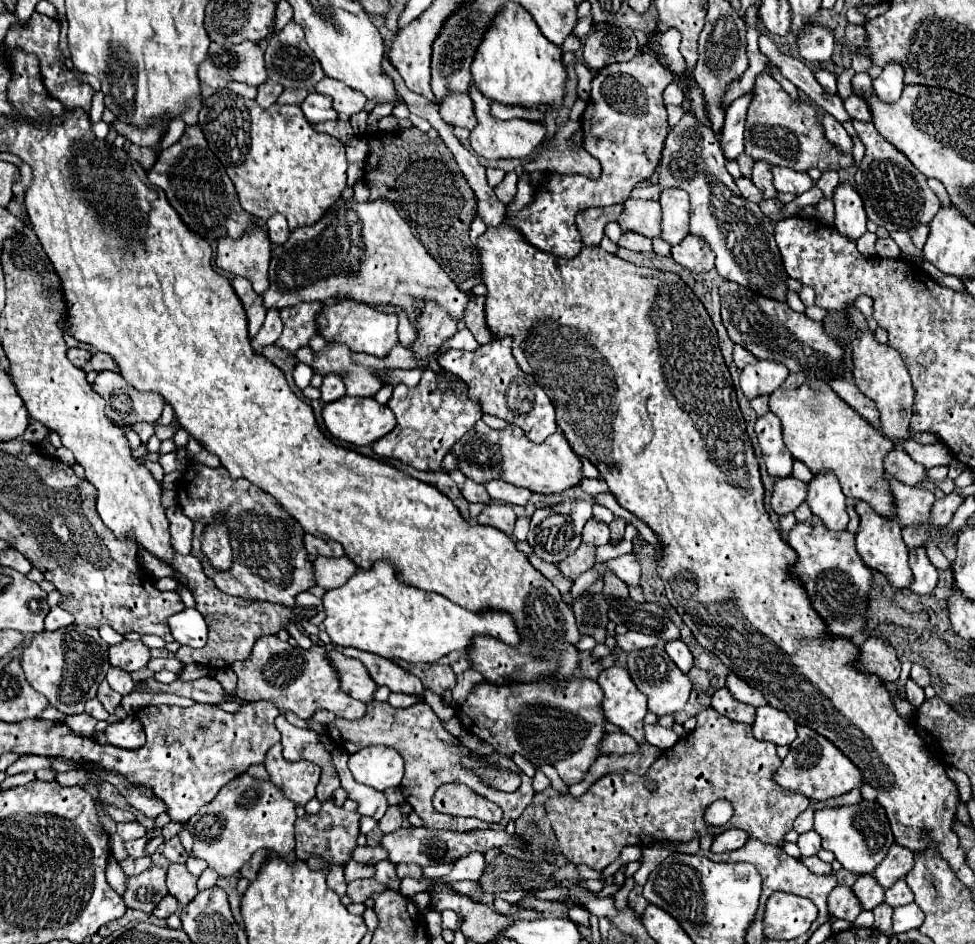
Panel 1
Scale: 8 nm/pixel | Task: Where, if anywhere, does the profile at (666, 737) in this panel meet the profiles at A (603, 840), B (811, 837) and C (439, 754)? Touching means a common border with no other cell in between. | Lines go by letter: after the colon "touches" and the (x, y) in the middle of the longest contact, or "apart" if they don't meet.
A: touches (671, 746)
B: apart
C: apart

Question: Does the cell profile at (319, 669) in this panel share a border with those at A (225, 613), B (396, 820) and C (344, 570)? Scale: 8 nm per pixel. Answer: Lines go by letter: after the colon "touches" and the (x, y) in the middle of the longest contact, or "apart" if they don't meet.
A: touches (252, 648)
B: apart
C: apart

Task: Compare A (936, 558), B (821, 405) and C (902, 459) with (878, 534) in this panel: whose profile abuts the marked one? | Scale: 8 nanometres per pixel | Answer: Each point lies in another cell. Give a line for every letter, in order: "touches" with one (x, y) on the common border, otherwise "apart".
A: apart
B: touches (875, 510)
C: apart

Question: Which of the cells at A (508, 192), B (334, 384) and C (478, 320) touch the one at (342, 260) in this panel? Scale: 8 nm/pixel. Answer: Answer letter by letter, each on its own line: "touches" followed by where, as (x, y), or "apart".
A: apart
B: apart
C: touches (465, 308)

